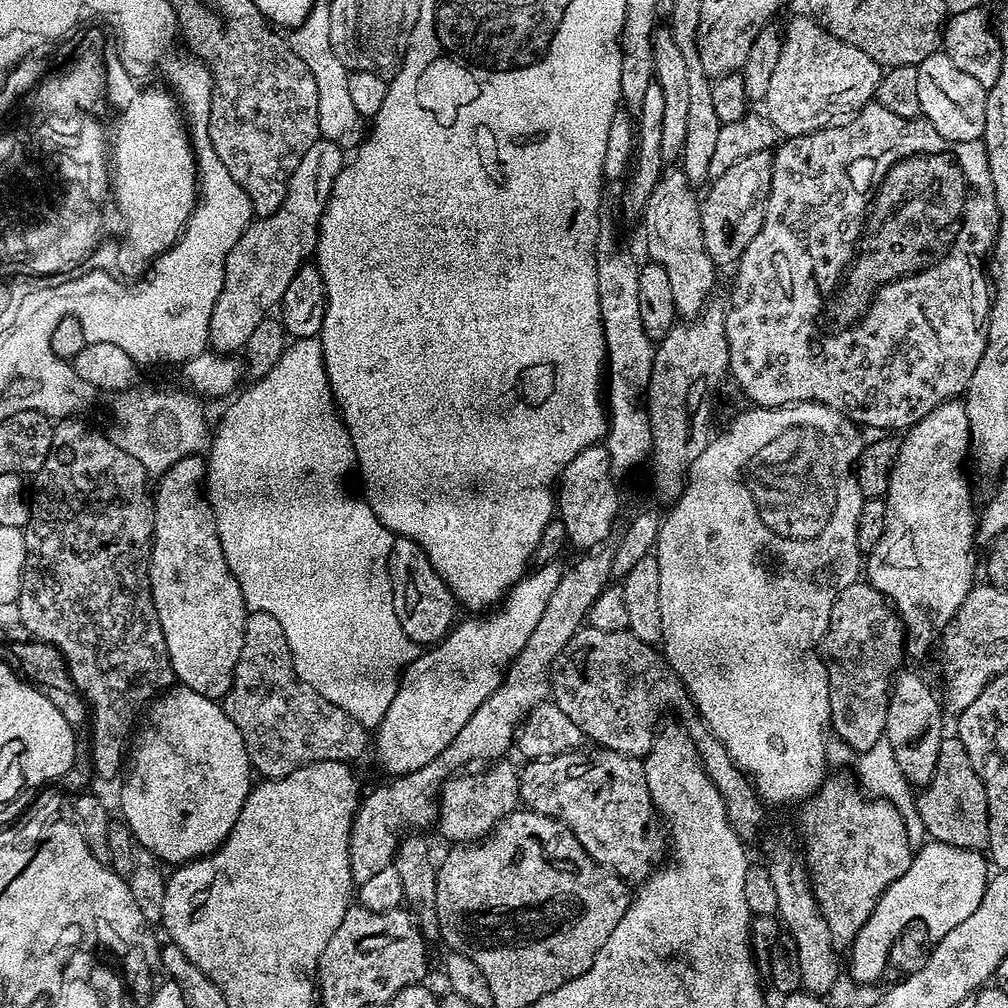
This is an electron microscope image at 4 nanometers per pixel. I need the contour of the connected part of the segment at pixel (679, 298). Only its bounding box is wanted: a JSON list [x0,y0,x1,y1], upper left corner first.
[642,166,718,318]

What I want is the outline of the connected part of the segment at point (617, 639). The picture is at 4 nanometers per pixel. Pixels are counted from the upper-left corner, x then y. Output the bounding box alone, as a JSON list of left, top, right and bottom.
[551,626,686,758]

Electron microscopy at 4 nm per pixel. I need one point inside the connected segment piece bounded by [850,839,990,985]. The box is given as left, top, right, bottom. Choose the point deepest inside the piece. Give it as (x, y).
(943, 887)

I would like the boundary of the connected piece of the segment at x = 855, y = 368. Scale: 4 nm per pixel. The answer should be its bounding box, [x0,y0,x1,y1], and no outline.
[724,102,1000,430]

